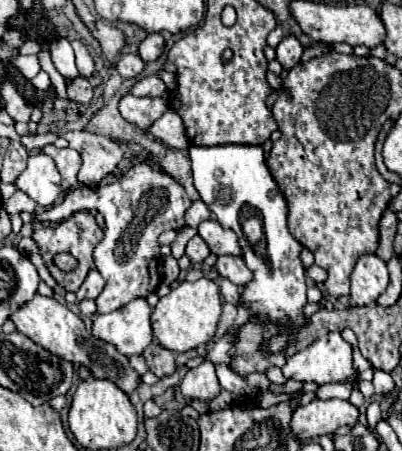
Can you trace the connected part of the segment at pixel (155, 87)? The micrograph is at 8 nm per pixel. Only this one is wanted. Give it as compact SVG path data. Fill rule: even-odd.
M144 76L136 80L136 84L130 90L130 94L134 96L164 96L164 92L166 84L158 76Z

